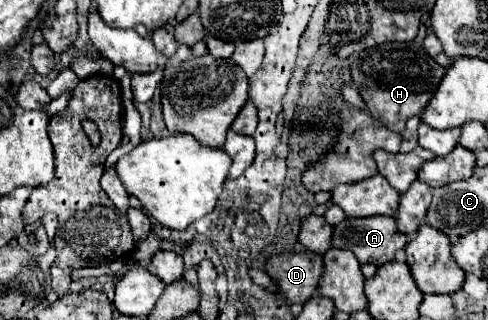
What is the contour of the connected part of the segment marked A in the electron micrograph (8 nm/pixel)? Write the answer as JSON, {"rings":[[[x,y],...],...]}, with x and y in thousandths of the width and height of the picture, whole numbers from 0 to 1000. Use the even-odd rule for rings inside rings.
{"rings":[[[760,675],[760,681],[707,681],[682,706],[682,769],[719,781],[740,825],[781,831],[809,806],[809,788],[822,781],[834,756],[834,738],[822,731],[801,675]]]}

